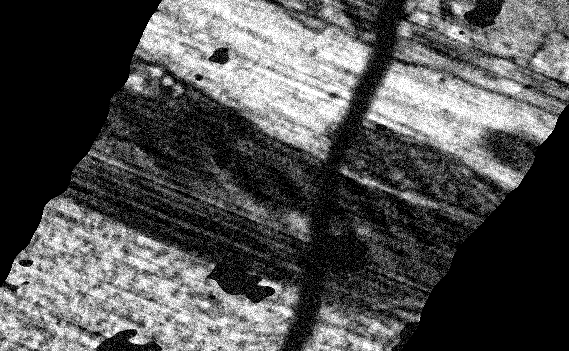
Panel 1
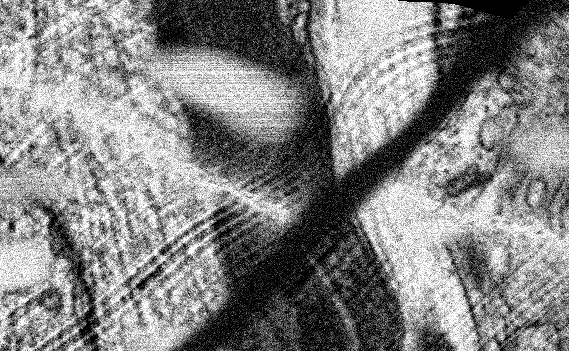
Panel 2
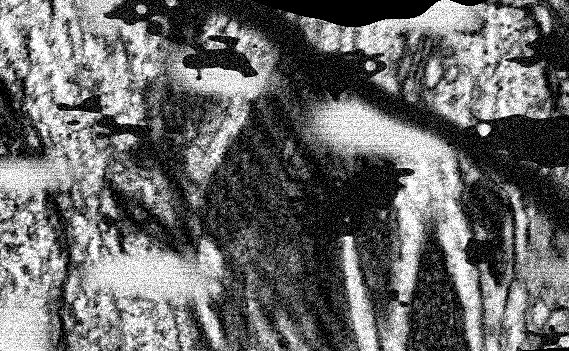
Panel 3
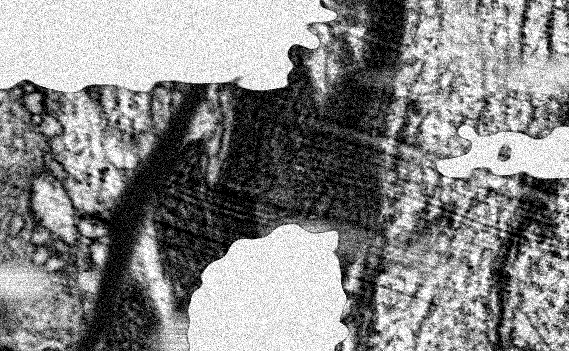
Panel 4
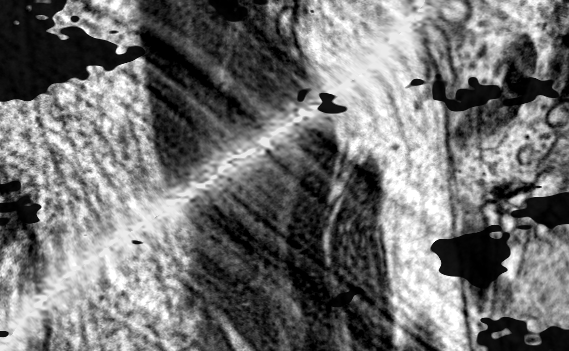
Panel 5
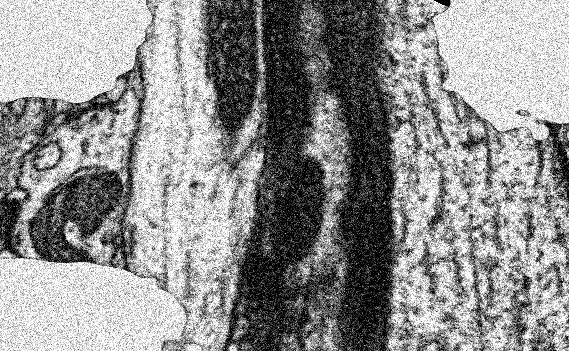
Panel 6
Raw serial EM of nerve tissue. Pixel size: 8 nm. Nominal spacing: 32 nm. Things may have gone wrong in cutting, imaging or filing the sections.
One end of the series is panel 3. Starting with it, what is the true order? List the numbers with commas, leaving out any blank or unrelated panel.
3, 4, 5, 2, 1, 6

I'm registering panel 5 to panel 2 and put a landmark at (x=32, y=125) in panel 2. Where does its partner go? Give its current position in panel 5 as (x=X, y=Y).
(x=7, y=125)

